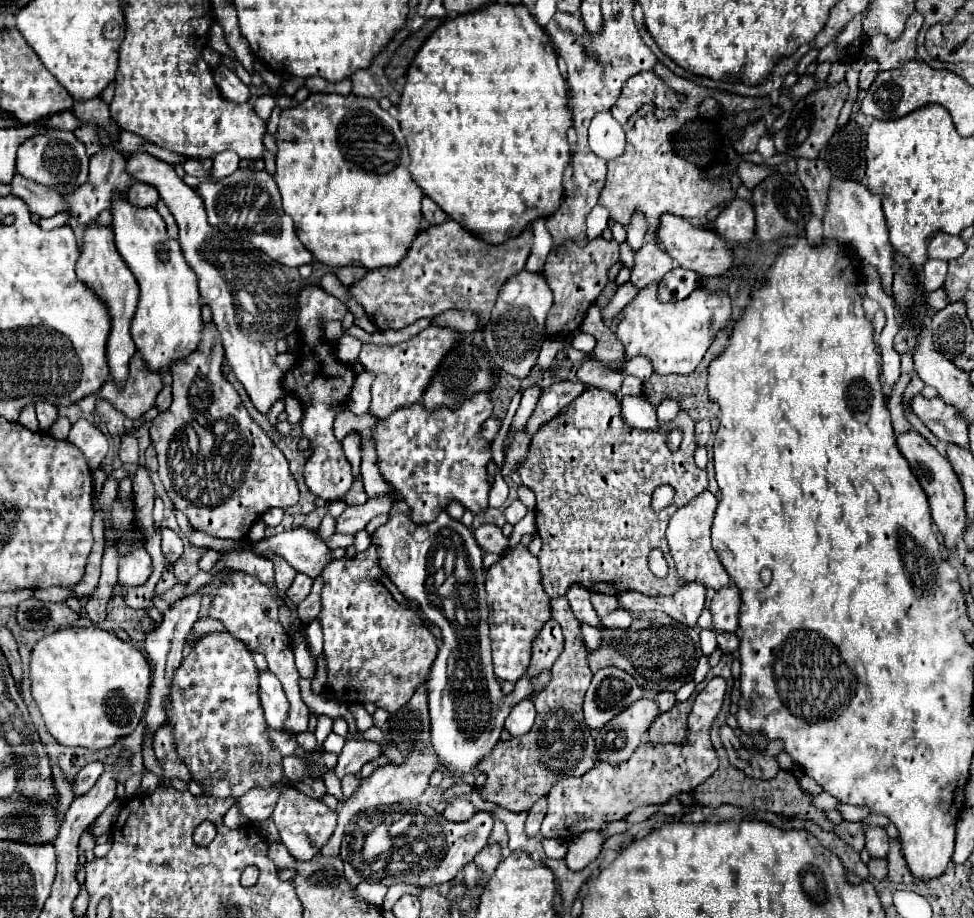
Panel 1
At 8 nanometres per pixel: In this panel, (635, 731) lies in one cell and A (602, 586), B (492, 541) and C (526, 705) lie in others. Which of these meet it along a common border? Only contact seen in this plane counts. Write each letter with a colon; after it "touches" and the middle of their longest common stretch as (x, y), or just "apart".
A: apart
B: apart
C: apart

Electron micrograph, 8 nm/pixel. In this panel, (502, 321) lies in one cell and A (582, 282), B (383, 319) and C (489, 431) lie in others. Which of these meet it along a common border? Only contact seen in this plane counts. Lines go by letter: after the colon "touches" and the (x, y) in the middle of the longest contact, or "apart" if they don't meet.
A: touches (551, 305)
B: touches (497, 297)
C: apart

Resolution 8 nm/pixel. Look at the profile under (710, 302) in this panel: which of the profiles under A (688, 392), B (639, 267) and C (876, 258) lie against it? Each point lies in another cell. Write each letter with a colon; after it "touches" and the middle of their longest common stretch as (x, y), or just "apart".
A: touches (698, 364)
B: touches (647, 285)
C: apart

